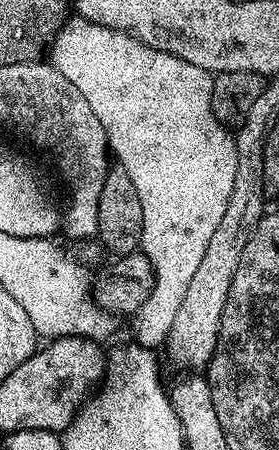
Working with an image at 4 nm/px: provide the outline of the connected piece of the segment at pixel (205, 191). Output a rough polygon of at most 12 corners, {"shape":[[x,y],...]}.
{"shape":[[70,18],[51,62],[143,205],[164,344],[231,197],[213,75]]}

